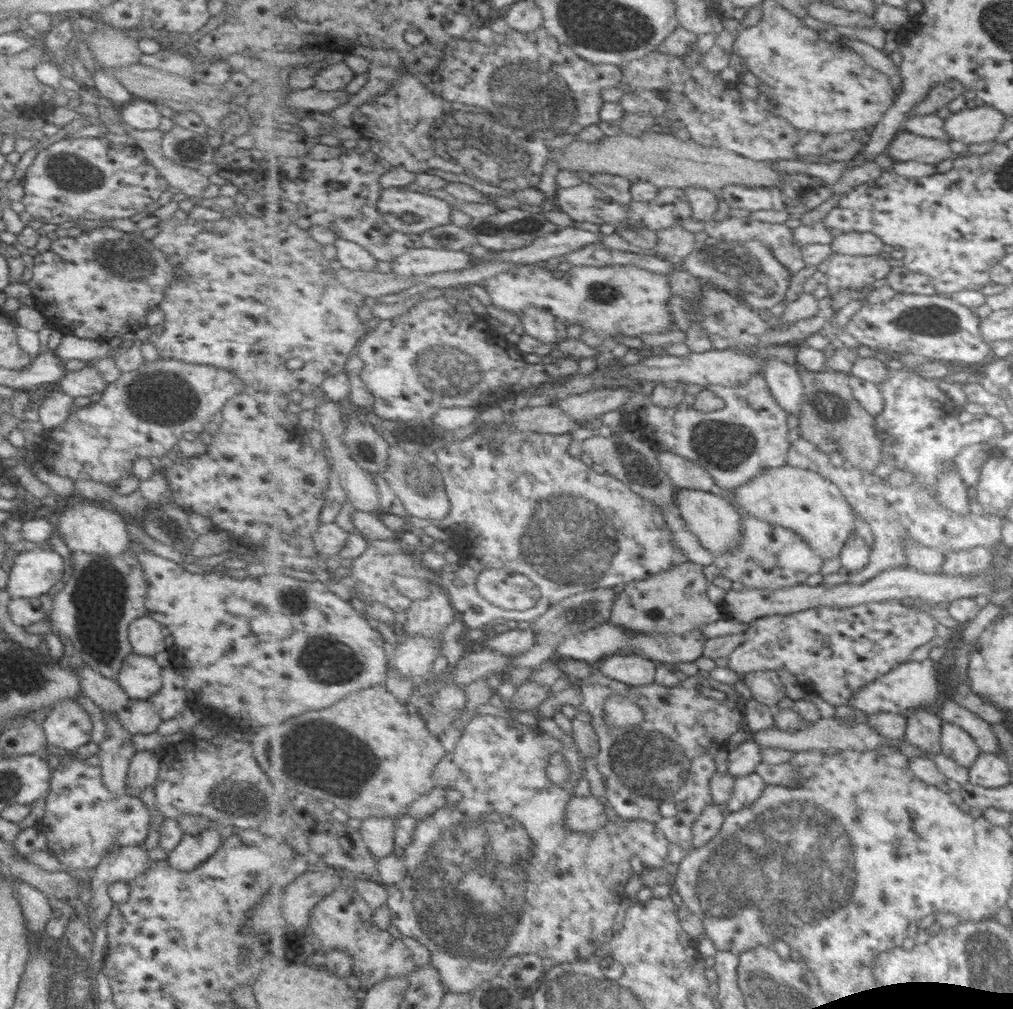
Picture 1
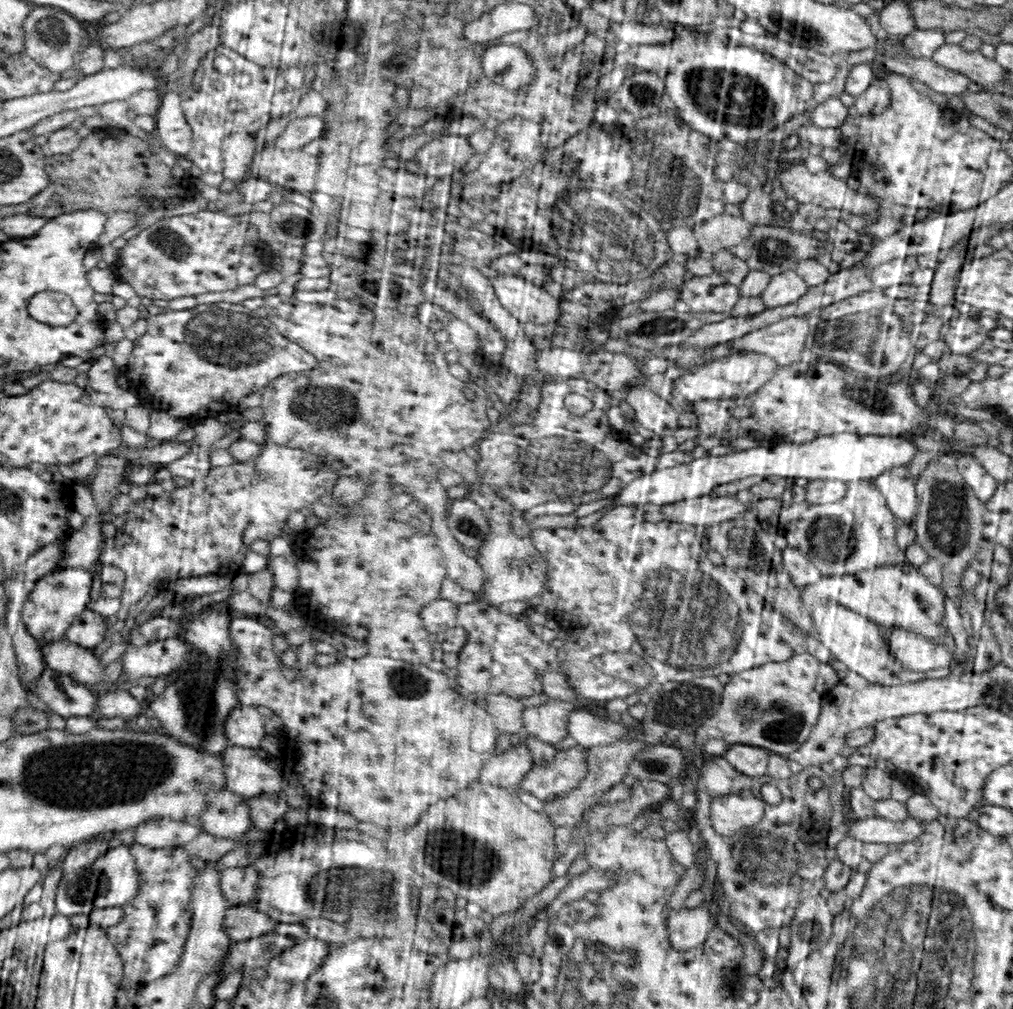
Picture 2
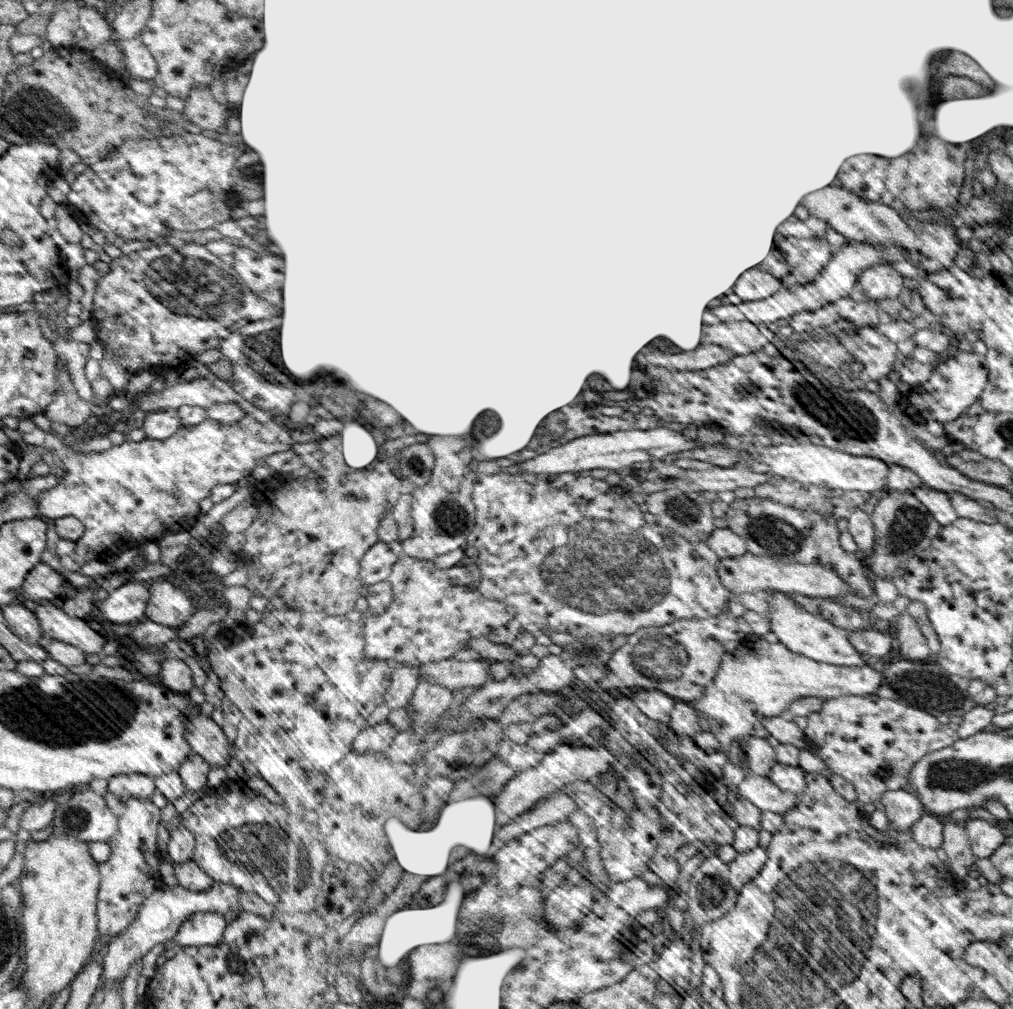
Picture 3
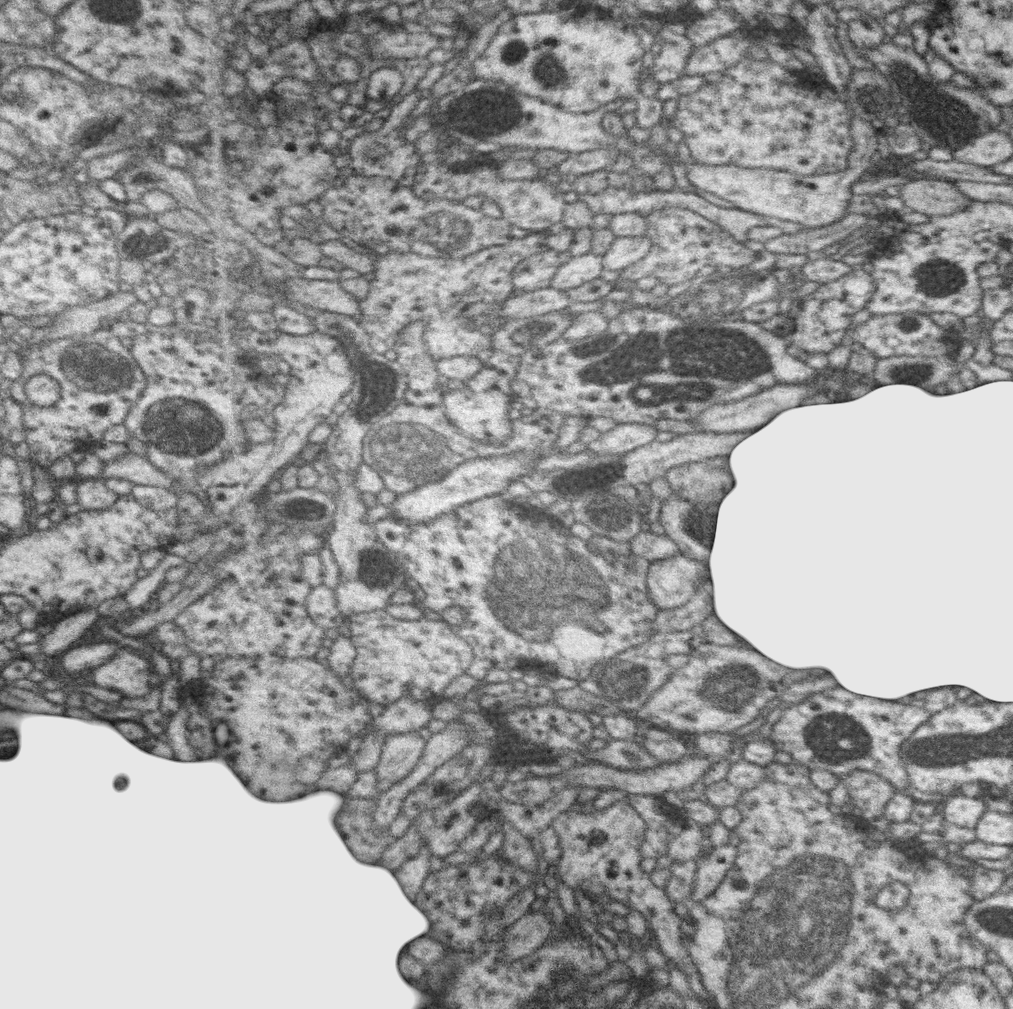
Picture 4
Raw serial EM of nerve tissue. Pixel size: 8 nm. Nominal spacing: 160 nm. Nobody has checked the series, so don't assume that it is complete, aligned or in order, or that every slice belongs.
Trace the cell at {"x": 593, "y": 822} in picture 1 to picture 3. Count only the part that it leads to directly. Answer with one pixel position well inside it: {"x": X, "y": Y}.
{"x": 568, "y": 906}

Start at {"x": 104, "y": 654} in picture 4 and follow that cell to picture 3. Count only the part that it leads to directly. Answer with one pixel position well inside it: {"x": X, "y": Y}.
{"x": 128, "y": 603}

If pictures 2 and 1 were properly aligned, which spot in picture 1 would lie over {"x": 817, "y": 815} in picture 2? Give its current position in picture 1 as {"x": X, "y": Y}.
{"x": 707, "y": 722}

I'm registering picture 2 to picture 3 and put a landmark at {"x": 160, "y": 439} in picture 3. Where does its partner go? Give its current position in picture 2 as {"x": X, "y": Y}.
{"x": 202, "y": 485}

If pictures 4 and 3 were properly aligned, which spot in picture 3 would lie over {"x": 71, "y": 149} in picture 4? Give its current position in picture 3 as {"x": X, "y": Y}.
{"x": 197, "y": 71}

